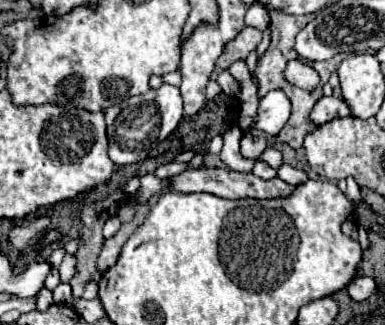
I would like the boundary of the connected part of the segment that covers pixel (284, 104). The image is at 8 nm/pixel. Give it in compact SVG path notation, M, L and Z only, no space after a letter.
M273 90L261 98L259 120L255 128L275 136L289 120L289 114L291 114L291 102L287 94L281 94L281 90Z

